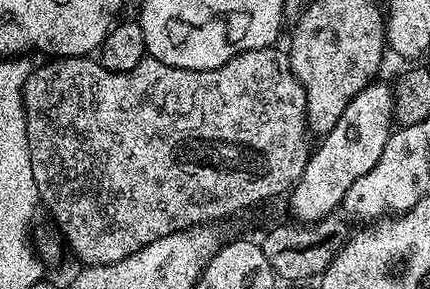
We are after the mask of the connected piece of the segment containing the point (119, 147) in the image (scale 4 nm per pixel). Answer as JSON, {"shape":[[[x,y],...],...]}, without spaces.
{"shape":[[[275,46],[263,47],[236,55],[226,65],[209,71],[178,69],[166,65],[151,57],[144,58],[134,69],[126,73],[114,73],[106,69],[95,58],[83,55],[52,57],[40,68],[29,70],[24,86],[24,112],[26,113],[26,133],[30,149],[30,169],[34,169],[34,185],[38,185],[40,202],[52,214],[58,230],[64,234],[63,242],[81,259],[81,264],[110,265],[122,261],[141,251],[150,241],[166,237],[175,231],[185,231],[187,227],[212,225],[215,219],[224,219],[235,211],[244,211],[255,203],[264,203],[267,199],[287,196],[302,177],[310,154],[308,139],[308,110],[306,93],[290,69],[290,61],[283,50],[276,51]]]}

